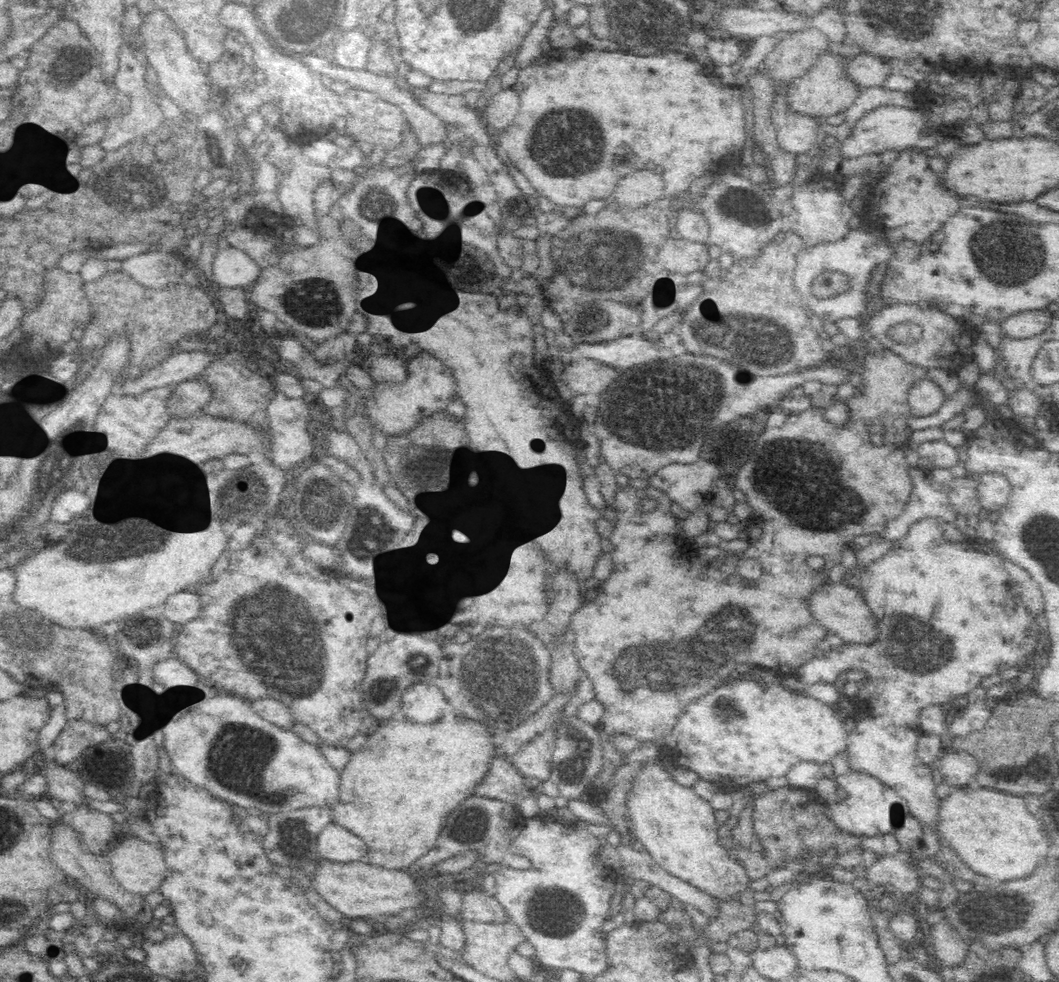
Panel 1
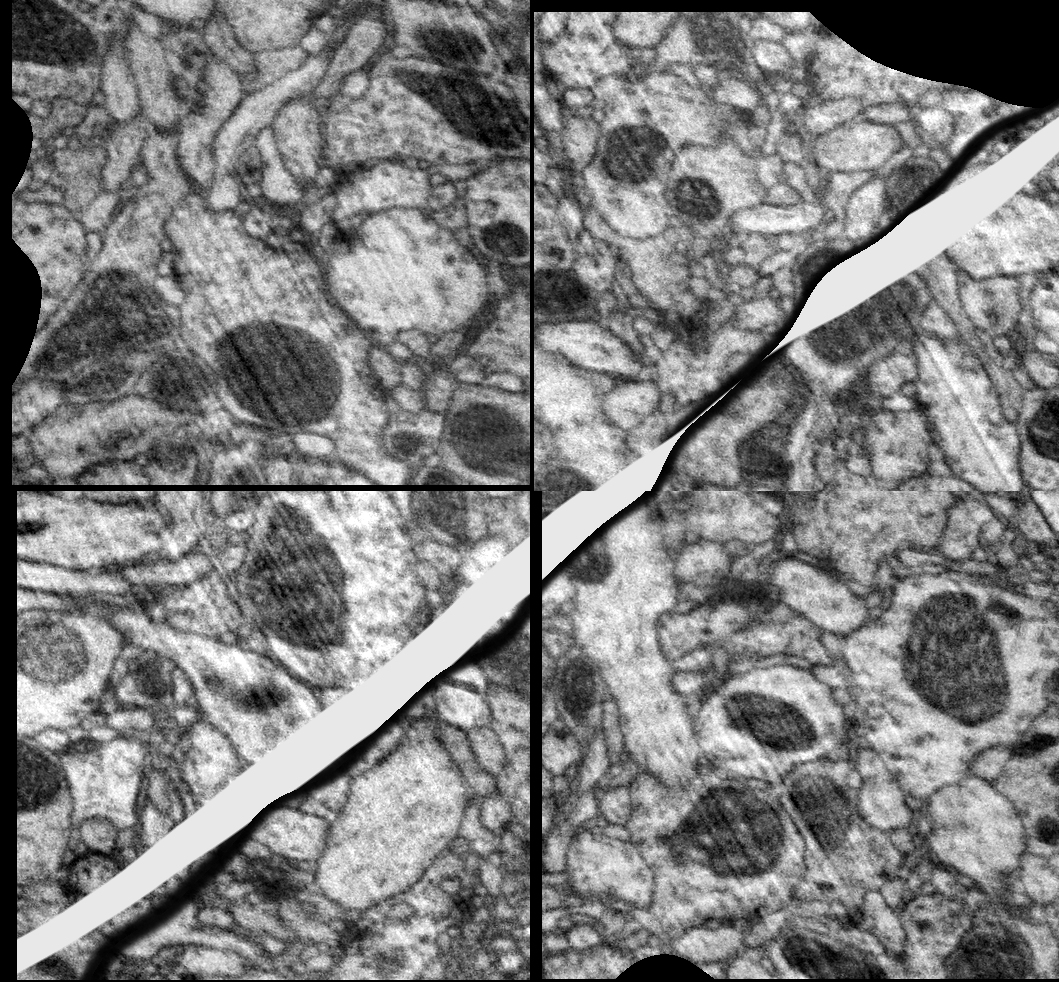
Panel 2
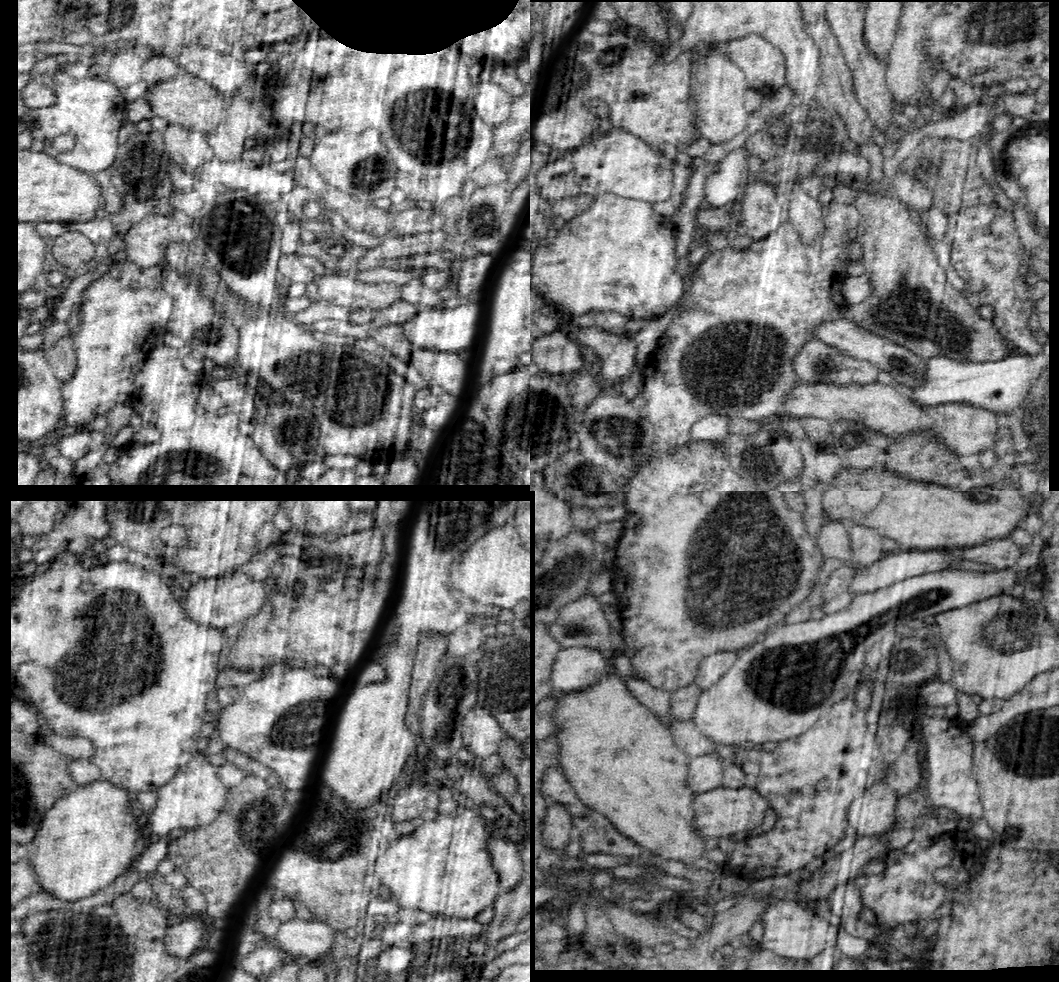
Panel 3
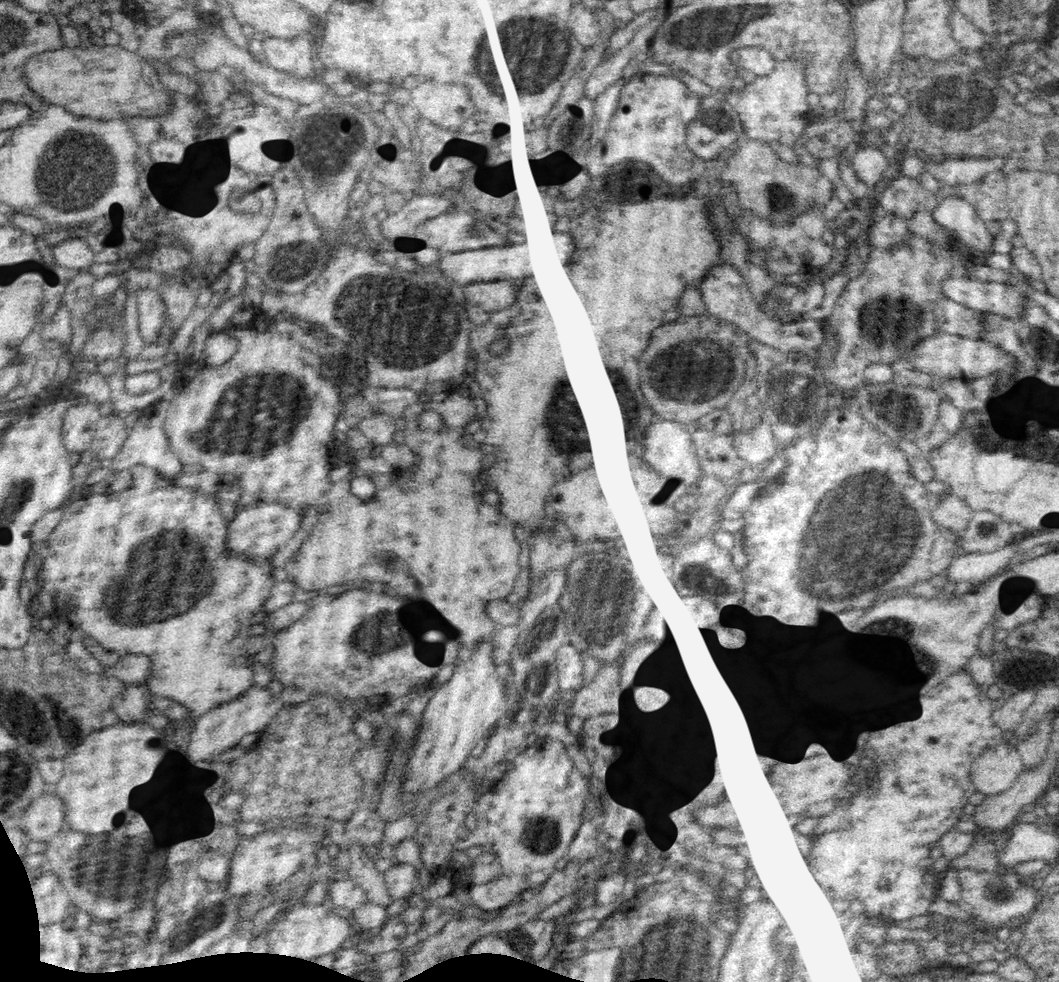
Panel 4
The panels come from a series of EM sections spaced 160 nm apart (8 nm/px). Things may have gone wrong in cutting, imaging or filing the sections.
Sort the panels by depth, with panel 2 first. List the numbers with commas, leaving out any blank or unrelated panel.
2, 3, 4, 1

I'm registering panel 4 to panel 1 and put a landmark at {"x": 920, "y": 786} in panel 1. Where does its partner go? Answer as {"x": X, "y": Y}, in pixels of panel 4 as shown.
{"x": 166, "y": 732}

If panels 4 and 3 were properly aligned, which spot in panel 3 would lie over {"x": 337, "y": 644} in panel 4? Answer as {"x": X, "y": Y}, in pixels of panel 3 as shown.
{"x": 267, "y": 734}

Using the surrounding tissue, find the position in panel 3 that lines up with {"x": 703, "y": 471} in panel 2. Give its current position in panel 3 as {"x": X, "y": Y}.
{"x": 367, "y": 438}

